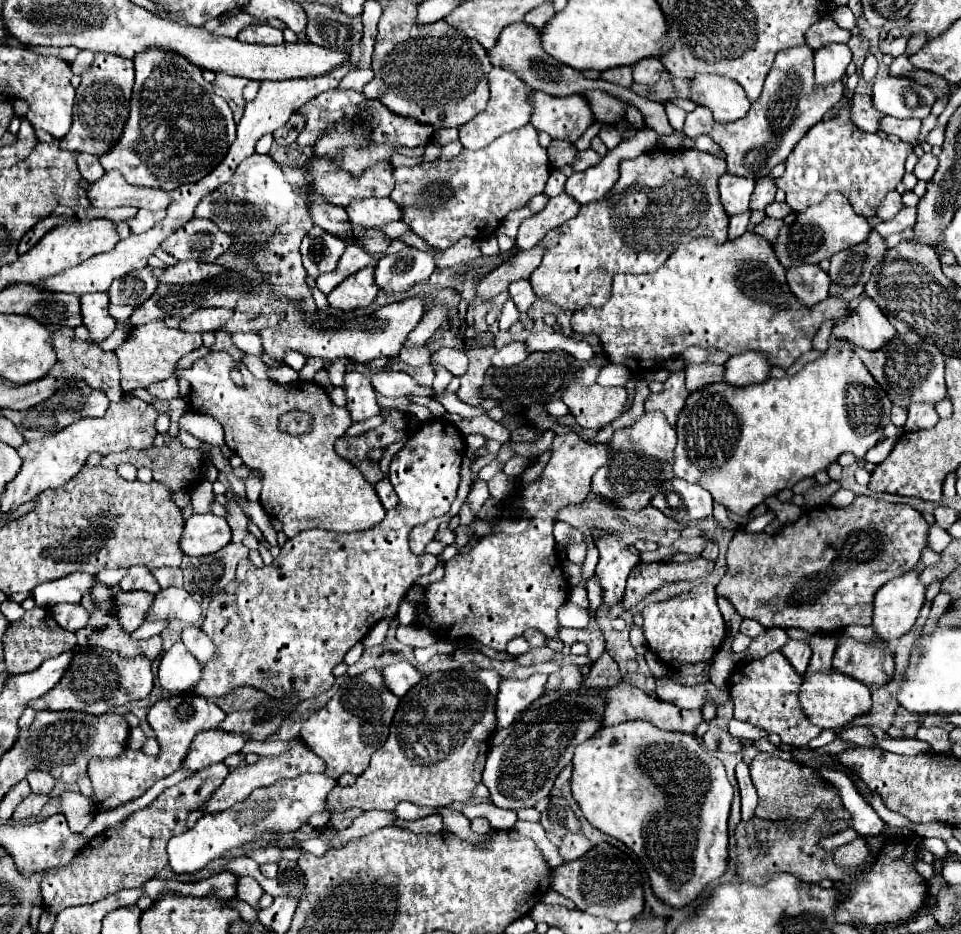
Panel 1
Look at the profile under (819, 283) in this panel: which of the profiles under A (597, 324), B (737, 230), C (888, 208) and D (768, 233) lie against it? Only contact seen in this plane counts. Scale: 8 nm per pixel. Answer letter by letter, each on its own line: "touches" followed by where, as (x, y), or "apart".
A: touches (797, 296)
B: apart
C: apart
D: apart

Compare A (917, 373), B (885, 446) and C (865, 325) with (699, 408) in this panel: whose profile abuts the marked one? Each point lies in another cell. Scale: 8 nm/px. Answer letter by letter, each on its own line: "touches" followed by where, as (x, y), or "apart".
A: touches (874, 378)
B: touches (870, 447)
C: touches (846, 341)

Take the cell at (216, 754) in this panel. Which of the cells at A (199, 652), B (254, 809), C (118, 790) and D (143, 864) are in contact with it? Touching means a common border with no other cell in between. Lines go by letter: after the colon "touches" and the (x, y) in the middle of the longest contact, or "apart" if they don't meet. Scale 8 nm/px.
A: apart
B: apart
C: touches (192, 741)
D: touches (207, 766)

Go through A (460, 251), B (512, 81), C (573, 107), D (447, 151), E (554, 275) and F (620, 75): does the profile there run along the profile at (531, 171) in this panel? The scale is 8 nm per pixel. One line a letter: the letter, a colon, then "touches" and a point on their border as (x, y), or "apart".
A: touches (456, 242)
B: touches (496, 138)
C: touches (533, 126)
D: touches (452, 157)
E: apart
F: apart

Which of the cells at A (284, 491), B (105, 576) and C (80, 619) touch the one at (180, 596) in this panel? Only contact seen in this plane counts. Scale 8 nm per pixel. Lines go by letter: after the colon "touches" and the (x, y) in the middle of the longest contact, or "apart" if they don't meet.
A: apart
B: apart
C: apart

